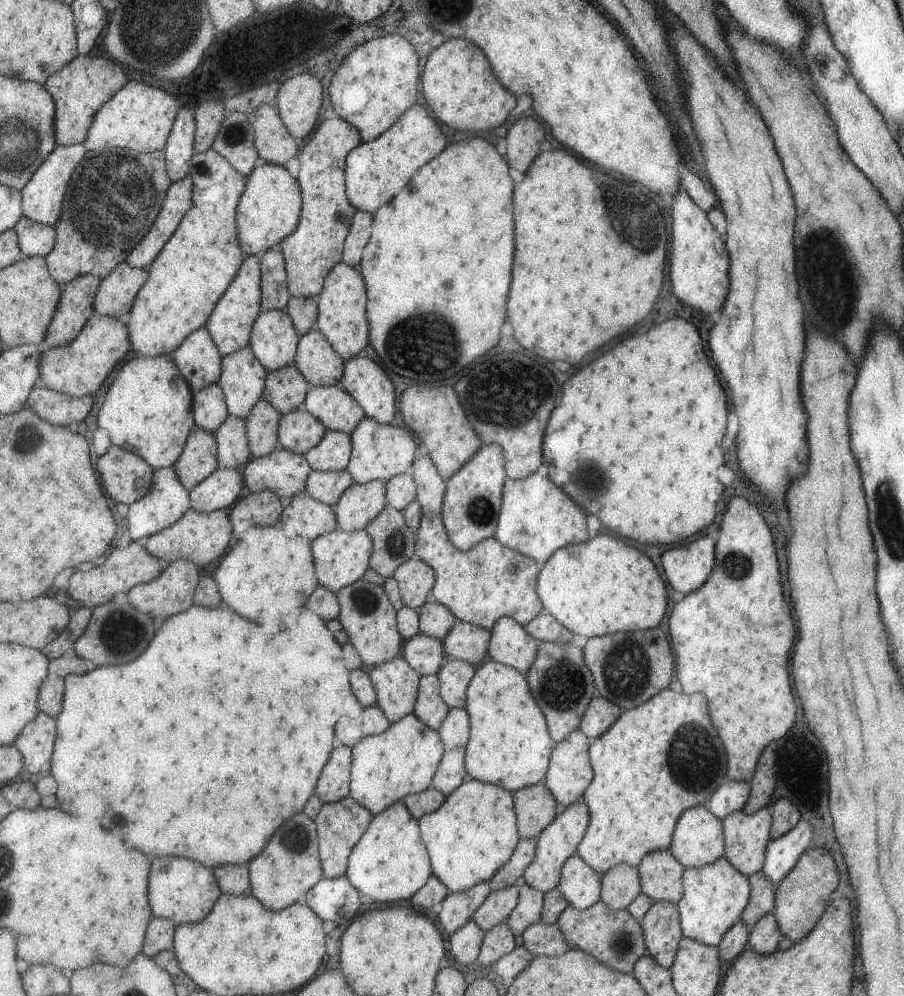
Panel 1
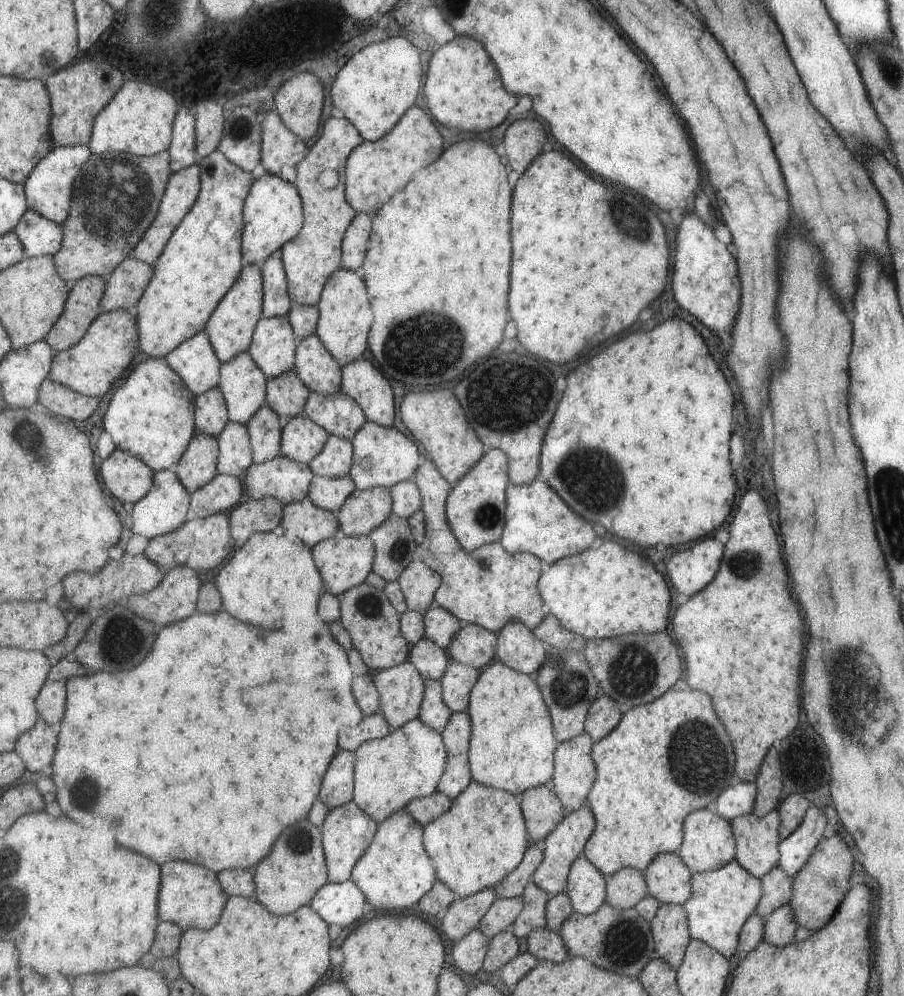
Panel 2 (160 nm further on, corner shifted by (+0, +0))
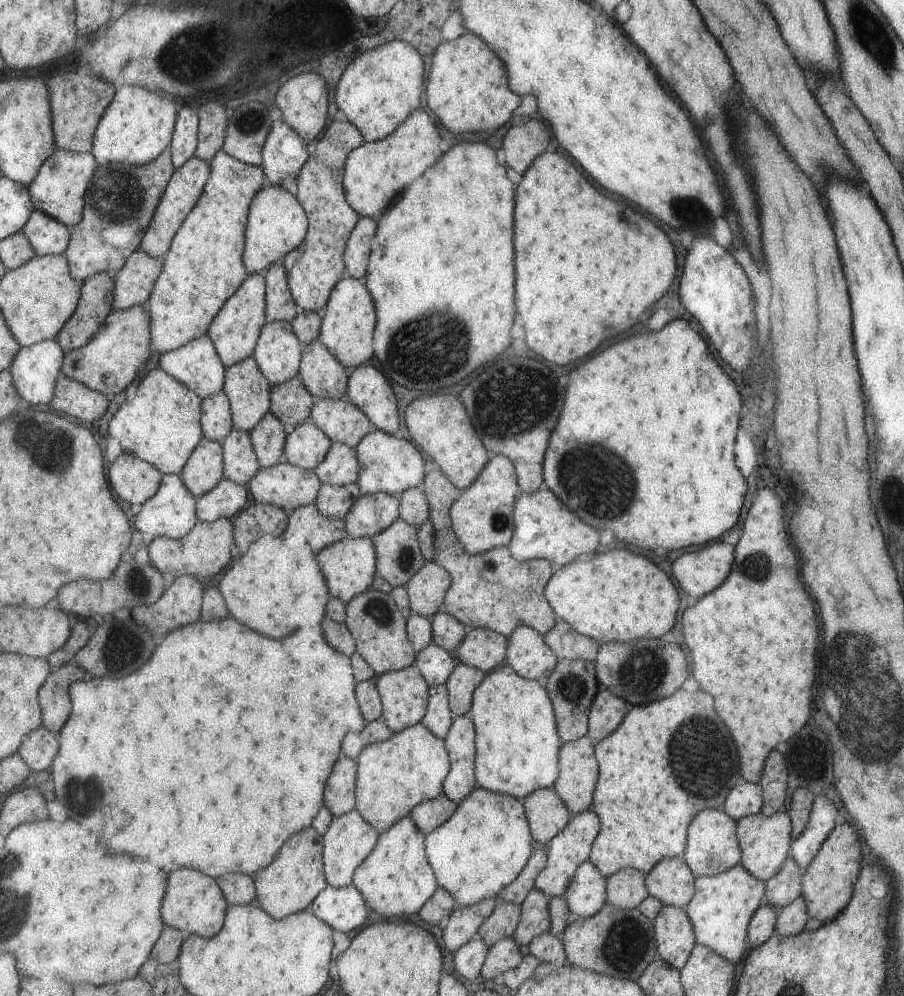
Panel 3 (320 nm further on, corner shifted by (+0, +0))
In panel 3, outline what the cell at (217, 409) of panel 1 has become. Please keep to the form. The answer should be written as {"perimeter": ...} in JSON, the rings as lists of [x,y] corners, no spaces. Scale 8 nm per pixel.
{"perimeter":[[[221,390],[202,399],[200,427],[207,440],[222,443],[232,429],[230,402]]]}

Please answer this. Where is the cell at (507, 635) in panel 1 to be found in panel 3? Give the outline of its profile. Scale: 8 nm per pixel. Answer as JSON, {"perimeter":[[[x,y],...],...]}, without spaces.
{"perimeter":[[[521,625],[506,637],[504,664],[524,679],[542,683],[556,667],[555,653],[544,643],[543,637],[532,628]]]}

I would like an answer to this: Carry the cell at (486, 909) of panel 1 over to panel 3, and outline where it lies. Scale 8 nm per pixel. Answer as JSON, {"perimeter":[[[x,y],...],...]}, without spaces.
{"perimeter":[[[498,900],[493,912],[481,923],[476,937],[488,947],[493,943],[511,937],[520,919],[520,905]]]}

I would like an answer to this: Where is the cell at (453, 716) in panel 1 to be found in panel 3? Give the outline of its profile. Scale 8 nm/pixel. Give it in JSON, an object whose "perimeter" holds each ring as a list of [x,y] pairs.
{"perimeter":[[[469,716],[455,717],[444,738],[450,762],[449,772],[442,780],[442,792],[459,804],[475,788],[474,724]]]}

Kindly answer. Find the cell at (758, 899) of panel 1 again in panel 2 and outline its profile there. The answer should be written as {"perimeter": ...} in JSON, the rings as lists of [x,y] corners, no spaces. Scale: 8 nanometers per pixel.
{"perimeter":[[[777,866],[769,870],[769,872],[765,872],[759,878],[759,882],[761,897],[757,902],[757,906],[755,906],[754,913],[762,921],[765,921],[773,910],[789,903],[789,898],[791,898],[791,882],[793,880]]]}

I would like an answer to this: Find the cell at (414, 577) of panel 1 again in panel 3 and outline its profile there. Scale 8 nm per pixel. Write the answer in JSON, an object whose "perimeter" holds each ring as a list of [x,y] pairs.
{"perimeter":[[[434,561],[426,562],[405,586],[410,609],[416,615],[431,620],[449,587],[449,573]]]}

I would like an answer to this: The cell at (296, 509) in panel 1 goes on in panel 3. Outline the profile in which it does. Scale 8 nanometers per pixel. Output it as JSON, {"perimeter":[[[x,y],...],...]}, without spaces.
{"perimeter":[[[314,504],[297,507],[288,517],[287,536],[295,534],[297,538],[303,538],[314,555],[348,536],[343,520],[321,516]]]}

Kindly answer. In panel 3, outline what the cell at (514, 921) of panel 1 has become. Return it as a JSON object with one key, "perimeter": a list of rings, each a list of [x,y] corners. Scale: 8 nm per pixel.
{"perimeter":[[[533,887],[520,904],[520,919],[512,938],[517,946],[529,944],[530,938],[550,932],[550,914],[547,896]]]}

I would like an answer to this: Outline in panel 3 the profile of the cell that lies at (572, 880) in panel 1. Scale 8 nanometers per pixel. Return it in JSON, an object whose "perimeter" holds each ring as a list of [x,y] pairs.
{"perimeter":[[[588,860],[570,878],[563,898],[572,917],[589,918],[606,903],[606,878]]]}

